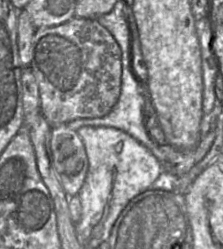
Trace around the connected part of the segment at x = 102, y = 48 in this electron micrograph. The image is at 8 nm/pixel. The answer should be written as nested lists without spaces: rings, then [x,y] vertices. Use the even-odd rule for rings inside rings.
[[[73,17],[56,26],[36,30],[32,44],[31,68],[39,86],[41,113],[51,128],[78,118],[106,116],[121,91],[121,49],[113,35],[97,19]]]

